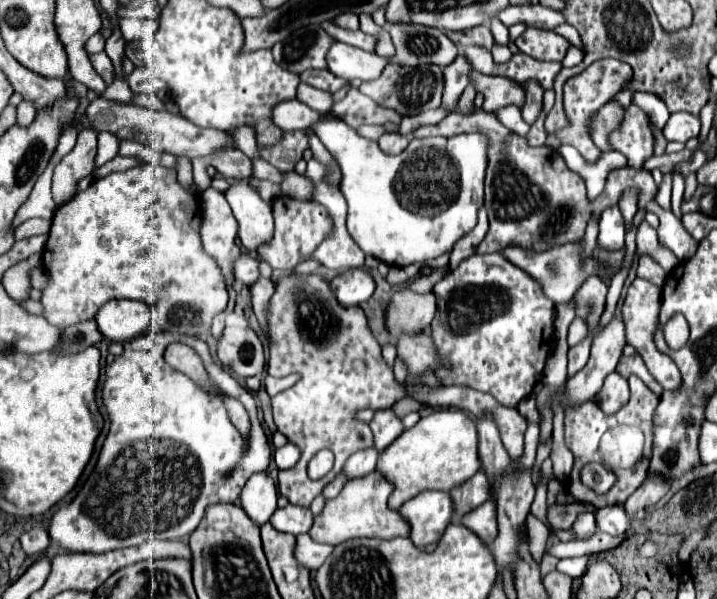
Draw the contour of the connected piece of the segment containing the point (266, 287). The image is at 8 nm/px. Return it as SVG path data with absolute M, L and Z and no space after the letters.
M261 277L261 281L257 281L257 283L251 287L251 293L253 293L253 311L255 311L255 315L257 315L259 325L265 329L265 327L267 327L269 299L271 299L271 295L275 293L275 283Z

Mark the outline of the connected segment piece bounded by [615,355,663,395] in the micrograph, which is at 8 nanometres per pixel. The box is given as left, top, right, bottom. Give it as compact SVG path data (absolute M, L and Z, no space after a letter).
M631 355L631 357L621 357L621 361L617 363L617 369L615 369L621 377L629 377L629 375L637 375L639 379L642 379L643 383L647 385L653 391L653 393L657 393L657 395L661 395L663 393L663 387L655 381L655 377L647 371L647 367L645 367L645 363L641 361L641 357L637 357L637 355Z

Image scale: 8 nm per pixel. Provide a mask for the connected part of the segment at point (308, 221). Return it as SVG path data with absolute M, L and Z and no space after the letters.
M279 197L273 205L273 217L275 217L275 237L269 245L263 245L257 253L273 269L281 271L293 271L295 265L305 261L317 249L317 245L321 245L321 241L325 241L325 237L329 237L329 233L333 231L333 219L315 201L301 203L291 197Z

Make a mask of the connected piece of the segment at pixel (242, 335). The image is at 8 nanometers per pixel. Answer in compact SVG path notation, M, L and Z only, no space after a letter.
M227 327L217 343L217 355L223 367L241 379L261 375L265 367L265 349L253 329Z

